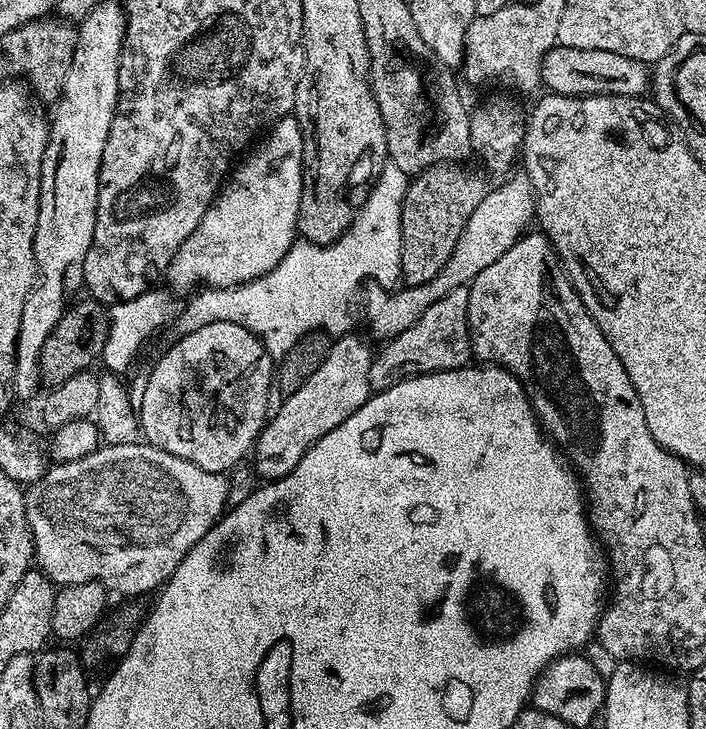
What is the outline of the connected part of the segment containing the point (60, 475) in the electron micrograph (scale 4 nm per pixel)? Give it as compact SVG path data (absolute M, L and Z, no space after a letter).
M147 442L108 444L97 448L89 456L83 456L78 460L53 463L41 480L27 485L24 494L26 522L30 526L30 534L32 535L35 567L47 574L52 579L52 583L57 586L98 580L113 593L121 592L124 596L140 596L143 592L152 591L152 593L155 593L157 589L167 584L176 567L182 562L182 558L186 558L188 551L215 526L216 521L221 516L225 515L228 508L229 485L230 480L225 473L202 470L202 466L194 466L194 462L186 462L186 458L178 458L174 454L166 454L166 450L155 448L153 444Z

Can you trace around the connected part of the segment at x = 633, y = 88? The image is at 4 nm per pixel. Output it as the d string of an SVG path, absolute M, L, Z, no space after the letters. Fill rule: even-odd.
M557 46L555 48L551 48L551 50L546 53L544 56L544 61L542 62L540 78L543 87L547 89L549 93L558 96L631 96L633 98L640 98L643 97L643 92L647 93L650 88L649 65L643 64L640 60L635 60L634 58L626 58L626 54L614 54L610 50L578 50L577 48L571 48L570 46Z

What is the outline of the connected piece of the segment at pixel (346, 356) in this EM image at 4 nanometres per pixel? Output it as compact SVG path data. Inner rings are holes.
M345 334L332 340L332 348L326 354L322 366L294 390L285 396L282 410L274 414L260 431L254 445L254 471L257 477L271 482L281 480L290 470L302 462L302 458L330 430L334 430L350 414L357 412L374 389L370 386L370 368L374 359L374 348L360 336Z

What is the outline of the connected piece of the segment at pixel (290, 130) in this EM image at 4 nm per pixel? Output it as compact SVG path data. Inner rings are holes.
M289 114L277 120L267 133L268 141L261 148L253 147L235 165L234 171L216 193L216 199L212 201L206 214L202 214L202 222L198 222L194 234L186 238L186 242L172 259L166 280L174 287L195 289L204 285L209 288L233 288L245 284L274 270L278 262L282 262L284 255L292 249L293 244L297 243L298 214L306 167L306 132L305 129L304 132L300 129L300 124L294 117L295 115Z

